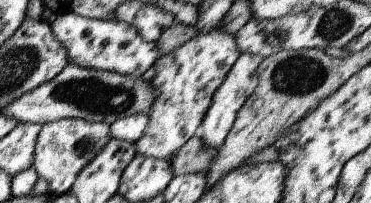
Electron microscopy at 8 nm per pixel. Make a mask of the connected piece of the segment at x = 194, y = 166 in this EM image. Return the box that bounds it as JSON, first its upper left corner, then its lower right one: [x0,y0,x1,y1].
[172,135,215,176]

